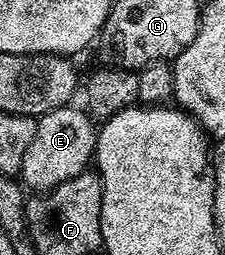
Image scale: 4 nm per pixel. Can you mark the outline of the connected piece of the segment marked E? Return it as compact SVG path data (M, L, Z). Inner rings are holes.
M72 108L55 109L38 118L34 139L30 139L30 147L26 147L26 155L19 171L23 184L29 190L47 191L58 187L66 183L66 179L74 179L93 164L97 126L83 108Z

